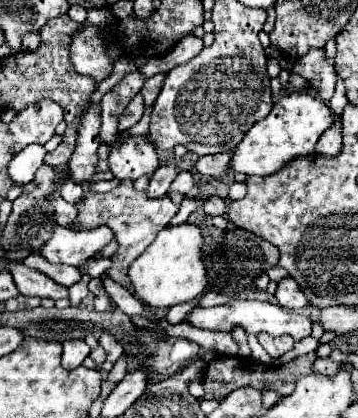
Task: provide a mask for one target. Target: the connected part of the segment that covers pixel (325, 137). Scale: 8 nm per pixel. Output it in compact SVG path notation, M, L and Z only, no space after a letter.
M332 126L320 136L316 144L316 152L322 156L336 156L340 150L342 150L342 132L338 126Z

